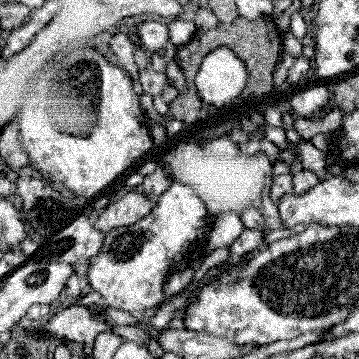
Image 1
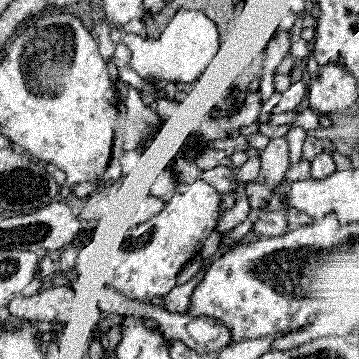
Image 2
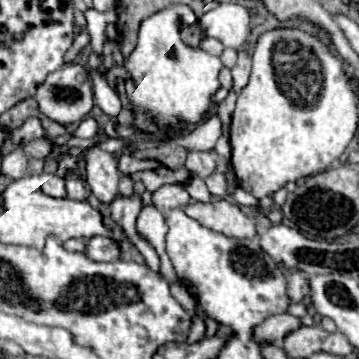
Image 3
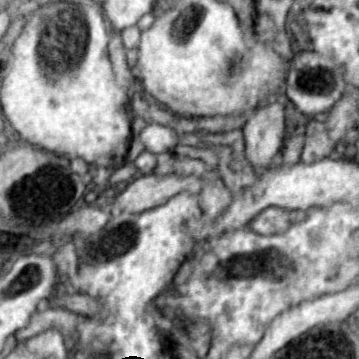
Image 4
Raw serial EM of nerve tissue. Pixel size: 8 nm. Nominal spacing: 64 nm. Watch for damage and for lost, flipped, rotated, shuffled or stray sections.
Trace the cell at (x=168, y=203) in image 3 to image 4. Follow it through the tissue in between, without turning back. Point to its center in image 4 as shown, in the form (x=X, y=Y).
(x=187, y=166)

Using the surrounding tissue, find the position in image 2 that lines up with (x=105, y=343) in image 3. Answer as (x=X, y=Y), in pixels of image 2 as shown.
(x=272, y=318)

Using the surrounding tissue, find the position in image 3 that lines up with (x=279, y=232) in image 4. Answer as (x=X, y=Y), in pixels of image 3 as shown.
(x=88, y=261)

